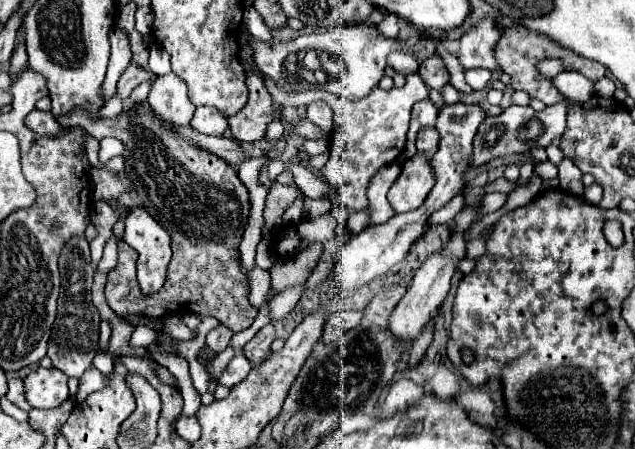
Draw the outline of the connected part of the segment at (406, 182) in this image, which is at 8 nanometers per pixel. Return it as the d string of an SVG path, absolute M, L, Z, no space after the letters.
M414 155L404 163L398 181L388 191L388 201L394 213L406 213L418 209L432 187L434 171L430 167L430 159L424 155Z

